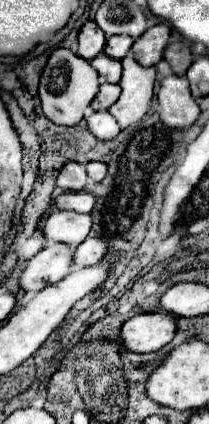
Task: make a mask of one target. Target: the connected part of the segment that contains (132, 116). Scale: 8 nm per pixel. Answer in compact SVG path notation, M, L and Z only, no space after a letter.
M130 54L122 60L122 94L116 104L110 106L110 114L118 120L120 128L138 122L150 108L156 70L140 66Z

